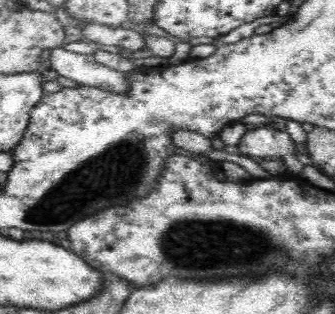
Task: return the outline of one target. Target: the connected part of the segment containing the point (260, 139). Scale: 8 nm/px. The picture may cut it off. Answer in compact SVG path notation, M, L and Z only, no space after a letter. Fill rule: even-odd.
M271 125L248 127L237 145L239 150L247 157L280 159L291 174L300 177L303 164L297 159L294 140L287 130L274 129Z

